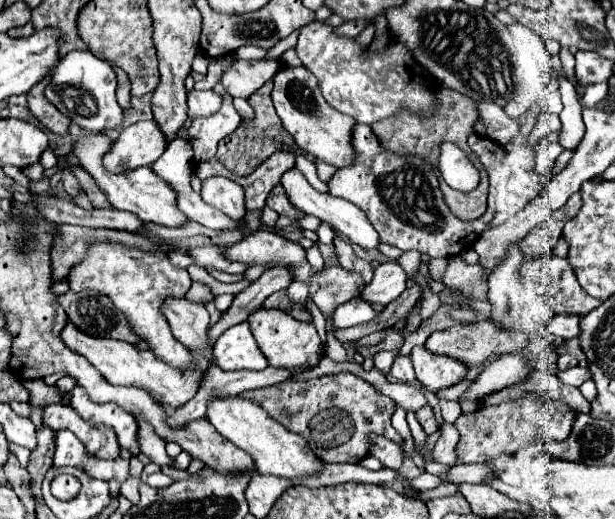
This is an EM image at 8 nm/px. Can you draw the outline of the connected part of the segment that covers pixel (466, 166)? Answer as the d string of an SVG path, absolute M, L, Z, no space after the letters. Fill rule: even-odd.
M449 141L441 145L439 171L445 183L459 191L471 191L479 183L479 173L473 167L473 163L467 159L467 155L457 145L451 145Z

